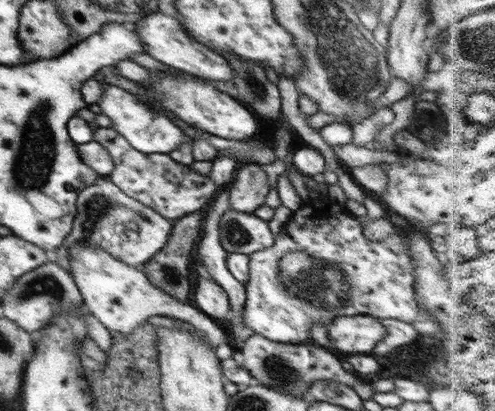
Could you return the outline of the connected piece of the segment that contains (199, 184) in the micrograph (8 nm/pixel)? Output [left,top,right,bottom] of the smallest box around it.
[92,126,221,221]

